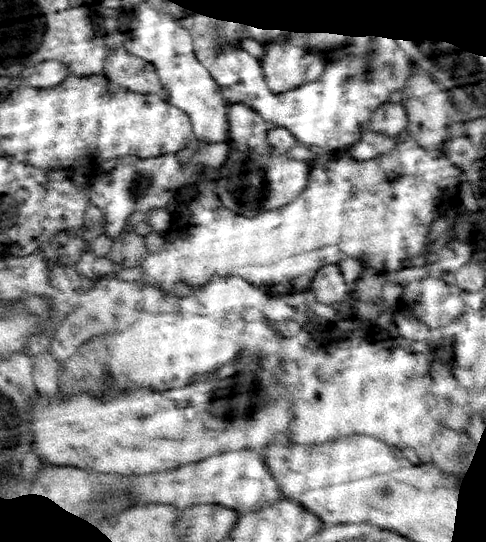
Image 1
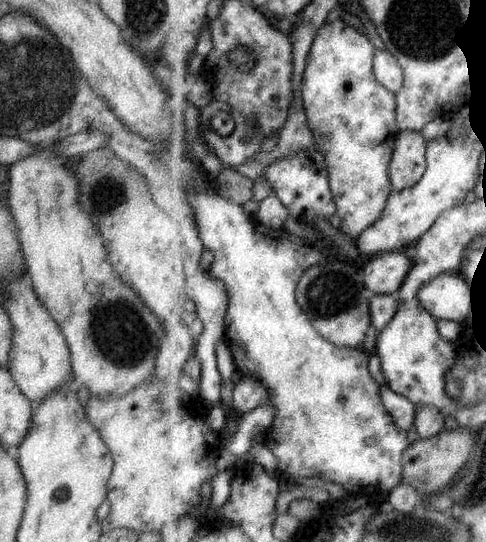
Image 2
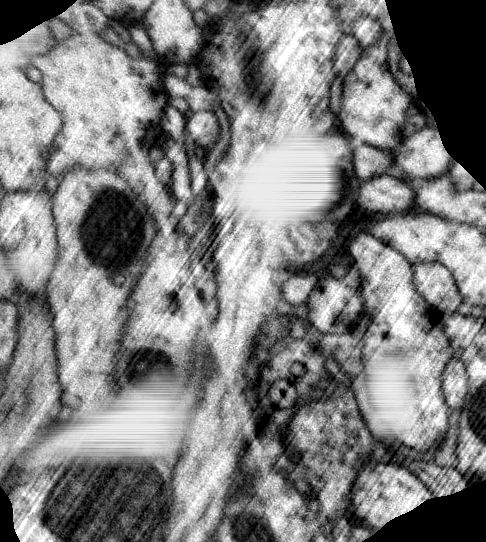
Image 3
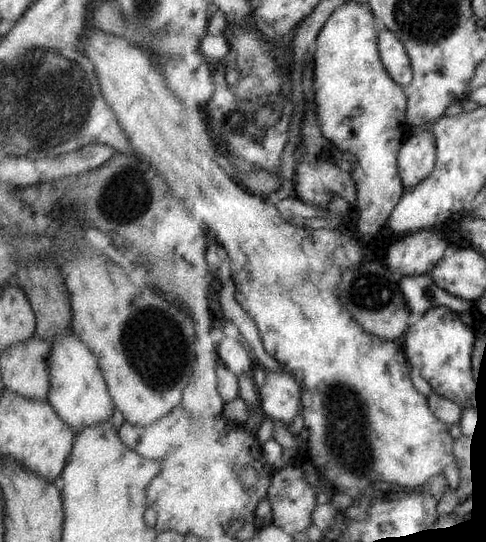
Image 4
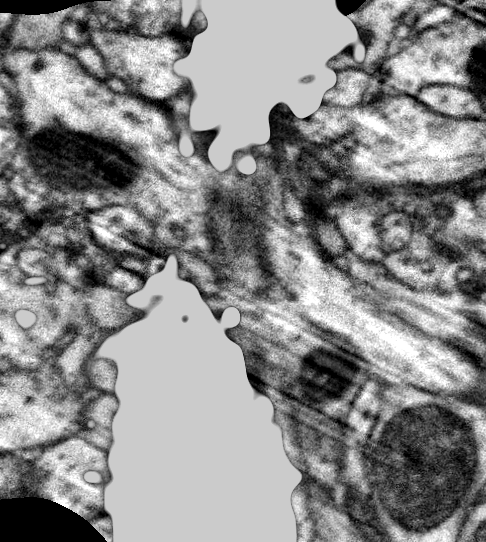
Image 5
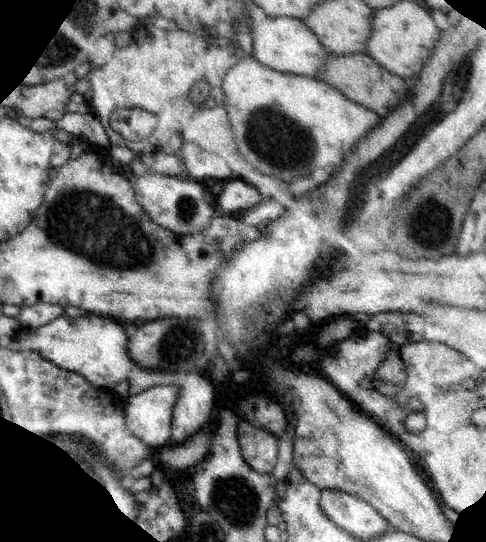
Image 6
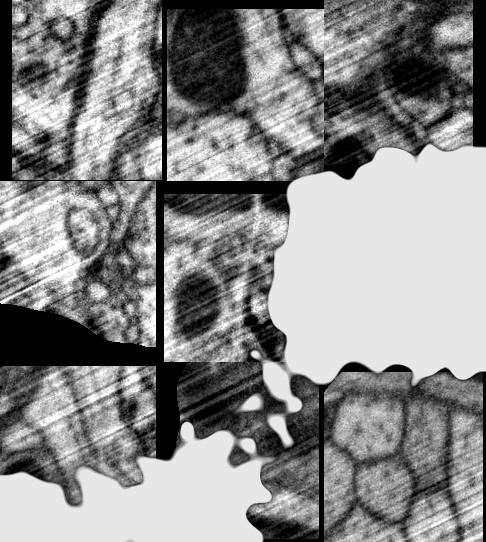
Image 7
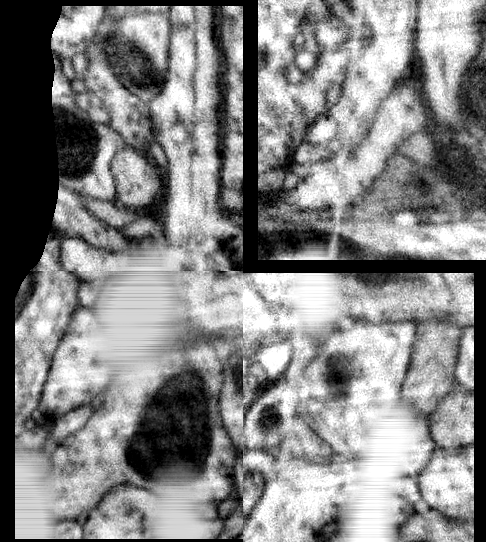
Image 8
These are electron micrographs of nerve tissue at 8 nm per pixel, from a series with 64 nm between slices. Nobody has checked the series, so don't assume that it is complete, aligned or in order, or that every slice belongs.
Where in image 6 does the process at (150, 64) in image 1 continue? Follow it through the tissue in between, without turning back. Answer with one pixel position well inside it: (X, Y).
(257, 449)

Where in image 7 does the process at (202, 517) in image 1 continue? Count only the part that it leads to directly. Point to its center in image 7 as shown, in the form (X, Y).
(385, 486)

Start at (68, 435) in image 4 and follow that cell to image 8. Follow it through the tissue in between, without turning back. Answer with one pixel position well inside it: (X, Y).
(467, 485)

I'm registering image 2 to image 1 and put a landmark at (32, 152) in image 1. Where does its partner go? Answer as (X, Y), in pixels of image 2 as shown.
(308, 74)

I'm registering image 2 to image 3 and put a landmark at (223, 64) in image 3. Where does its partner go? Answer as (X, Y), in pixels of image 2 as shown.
(286, 451)

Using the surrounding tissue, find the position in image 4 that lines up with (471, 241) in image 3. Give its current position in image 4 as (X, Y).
(471, 179)

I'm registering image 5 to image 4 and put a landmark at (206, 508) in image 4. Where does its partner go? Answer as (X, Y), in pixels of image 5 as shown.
(7, 306)

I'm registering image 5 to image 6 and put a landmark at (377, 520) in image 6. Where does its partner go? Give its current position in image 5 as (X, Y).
(477, 112)

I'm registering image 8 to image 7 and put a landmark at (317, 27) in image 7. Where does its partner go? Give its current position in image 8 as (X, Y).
(72, 382)

